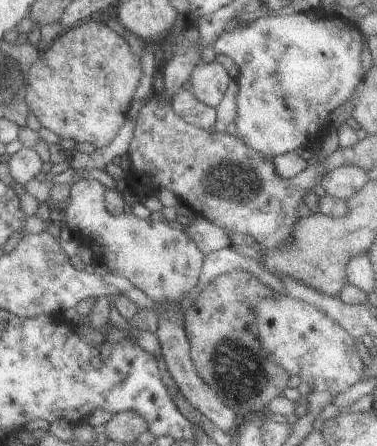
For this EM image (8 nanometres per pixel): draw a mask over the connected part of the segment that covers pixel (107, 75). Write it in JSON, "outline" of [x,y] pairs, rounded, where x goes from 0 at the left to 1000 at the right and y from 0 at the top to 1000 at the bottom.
{"outline":[[[268,36],[247,38],[175,65],[130,108],[106,114],[95,139],[69,159],[58,220],[74,249],[103,269],[106,285],[130,289],[159,312],[194,312],[199,321],[225,316],[263,332],[305,307],[334,269],[334,249],[374,164],[369,132],[342,112],[340,99],[279,56]]]}

